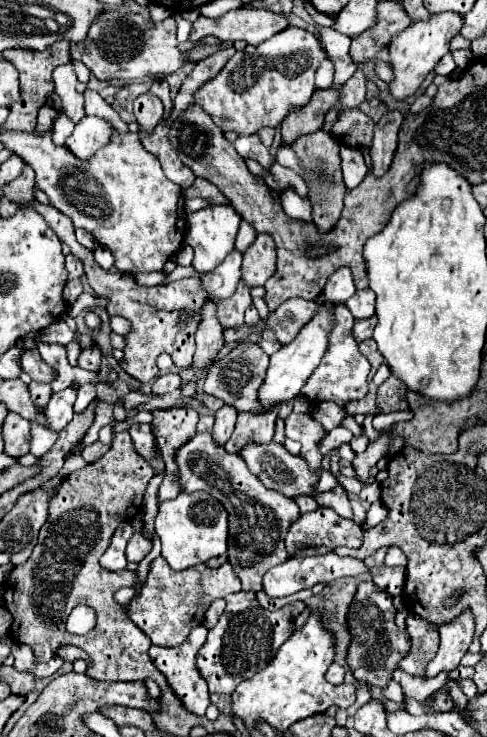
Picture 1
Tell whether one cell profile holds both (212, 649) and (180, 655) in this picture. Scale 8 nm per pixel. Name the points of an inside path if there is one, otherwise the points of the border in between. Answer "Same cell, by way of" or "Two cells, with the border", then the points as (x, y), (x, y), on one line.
Two cells, with the border (208, 629), (206, 642), (197, 652), (196, 665), (199, 674), (202, 674), (202, 677), (207, 681), (210, 693)

